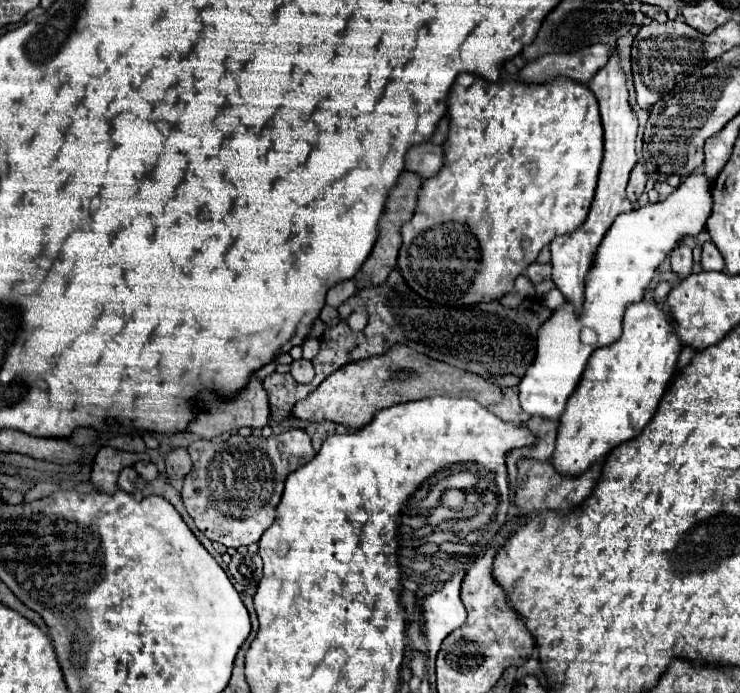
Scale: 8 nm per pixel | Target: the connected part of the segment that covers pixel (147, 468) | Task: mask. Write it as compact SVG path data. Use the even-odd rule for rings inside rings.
M138 461L138 463L134 465L134 469L142 475L144 481L152 481L152 479L156 479L156 475L158 475L158 469L156 469L156 465L154 465L152 461Z

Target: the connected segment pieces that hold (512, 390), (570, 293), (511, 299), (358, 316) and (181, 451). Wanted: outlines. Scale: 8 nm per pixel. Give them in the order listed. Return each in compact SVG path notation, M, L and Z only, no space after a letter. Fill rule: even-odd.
M508 387L504 389L504 399L496 405L488 407L496 417L500 417L506 423L514 423L514 425L526 425L526 421L530 419L528 413L522 411L520 403L518 403L518 389L516 387Z
M612 53L610 61L606 67L602 67L592 81L588 83L588 89L596 95L598 105L600 105L600 115L602 115L602 127L604 127L604 161L600 167L600 177L598 177L598 187L596 187L596 195L588 213L588 219L570 235L562 235L556 237L550 243L550 263L552 263L552 281L556 283L556 287L562 291L564 299L574 305L576 313L582 311L582 303L584 303L584 285L586 285L586 275L594 263L594 255L606 235L606 231L610 229L610 225L614 223L614 219L620 213L630 213L634 211L634 203L628 201L626 197L626 185L628 185L628 175L632 171L632 167L636 165L636 153L634 153L634 139L636 139L636 131L638 131L638 121L628 105L628 89L626 89L626 79L624 73L620 69L618 57L616 53Z
M518 275L514 289L512 289L510 293L506 293L504 297L500 297L498 301L500 301L502 305L506 305L506 307L518 307L518 305L520 305L526 297L530 297L530 295L534 295L534 287L532 287L530 279L528 279L526 275Z
M358 309L358 311L354 311L354 313L346 319L346 325L348 325L350 329L354 329L354 331L362 331L364 325L366 325L366 321L368 321L368 313L366 313L364 309Z
M178 447L178 449L172 449L170 453L166 453L164 461L166 461L166 473L172 479L182 479L184 475L188 475L188 471L192 467L190 455L184 447Z

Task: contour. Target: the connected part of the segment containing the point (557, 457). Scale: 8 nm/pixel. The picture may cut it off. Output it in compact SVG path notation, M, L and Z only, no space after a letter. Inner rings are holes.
M652 295L630 303L622 319L620 339L590 355L584 379L568 399L552 455L554 467L564 475L578 475L606 457L616 445L634 439L658 409L666 385L676 371L680 351L682 341L664 307Z

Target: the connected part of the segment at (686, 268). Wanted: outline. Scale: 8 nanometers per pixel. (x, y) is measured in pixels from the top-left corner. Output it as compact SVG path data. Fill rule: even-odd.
M680 245L670 253L670 261L672 261L672 271L678 273L680 279L688 277L692 271L692 249L688 245Z

